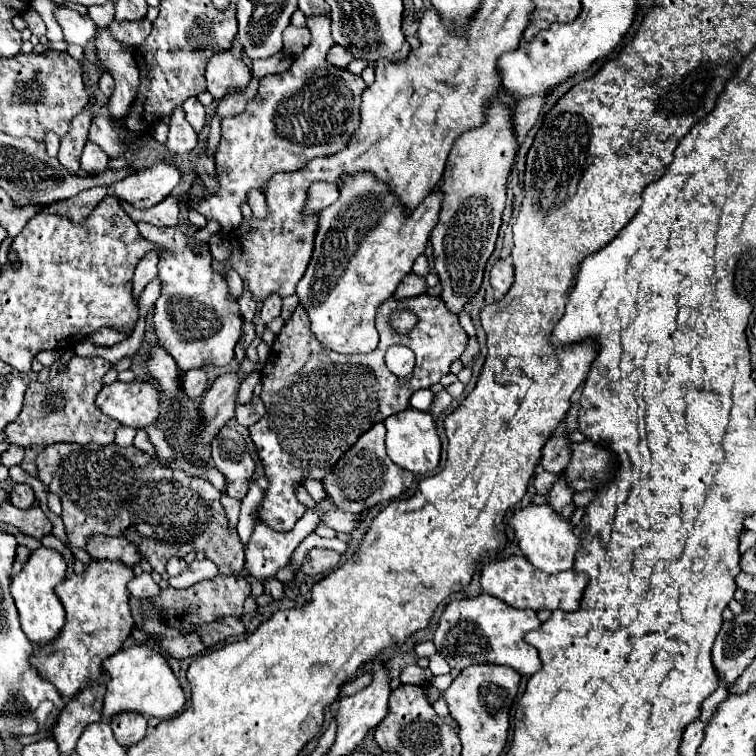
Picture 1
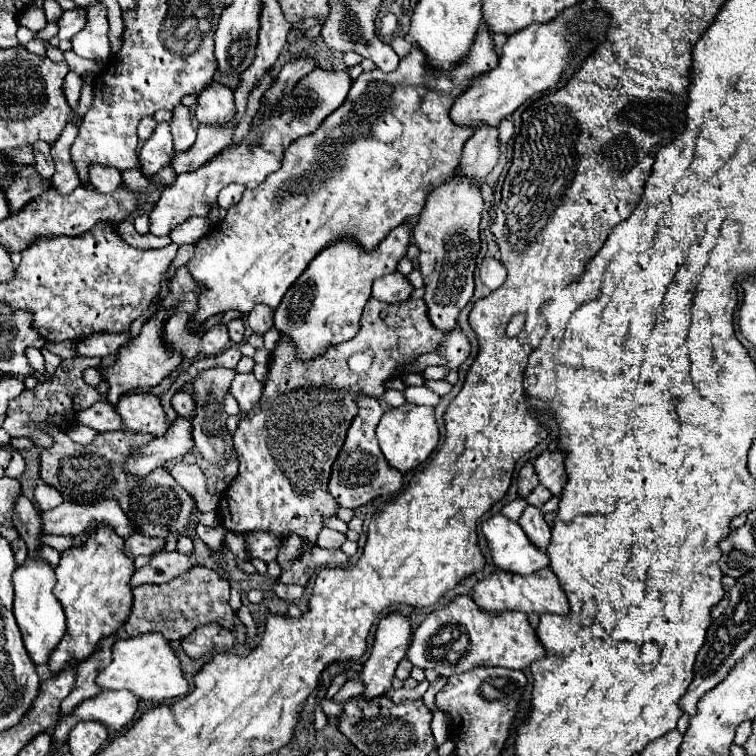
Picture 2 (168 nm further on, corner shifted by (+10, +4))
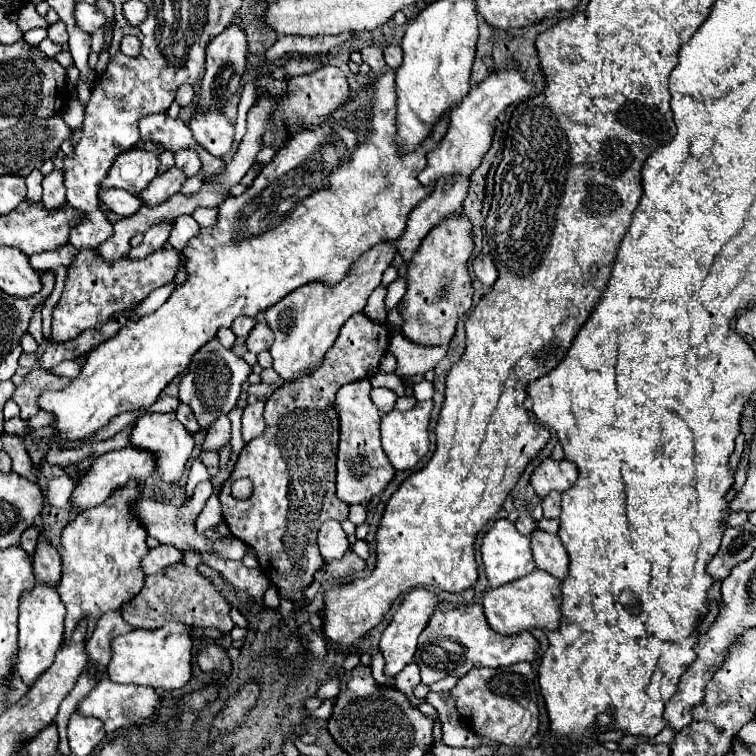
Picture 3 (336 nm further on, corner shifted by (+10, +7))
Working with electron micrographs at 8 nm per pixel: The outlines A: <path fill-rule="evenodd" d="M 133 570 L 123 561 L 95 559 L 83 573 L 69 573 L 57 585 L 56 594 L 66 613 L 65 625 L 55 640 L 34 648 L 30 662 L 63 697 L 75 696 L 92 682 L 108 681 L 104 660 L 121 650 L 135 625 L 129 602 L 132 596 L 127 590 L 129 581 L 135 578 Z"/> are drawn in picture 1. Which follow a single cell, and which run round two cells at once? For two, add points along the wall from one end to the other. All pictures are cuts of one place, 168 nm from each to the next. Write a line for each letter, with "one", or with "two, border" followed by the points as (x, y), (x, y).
A: one

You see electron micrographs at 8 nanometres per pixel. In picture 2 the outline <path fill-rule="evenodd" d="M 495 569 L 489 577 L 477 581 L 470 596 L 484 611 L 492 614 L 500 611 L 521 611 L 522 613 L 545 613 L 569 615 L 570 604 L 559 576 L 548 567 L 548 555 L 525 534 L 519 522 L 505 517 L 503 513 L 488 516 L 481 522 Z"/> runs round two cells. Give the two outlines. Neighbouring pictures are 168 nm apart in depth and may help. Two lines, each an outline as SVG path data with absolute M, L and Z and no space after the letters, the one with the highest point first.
M503 513L488 516L481 522L495 568L513 574L530 575L548 567L548 555L525 534L519 522Z
M543 567L530 575L513 574L495 568L489 577L477 581L472 589L470 596L473 601L492 614L500 611L521 611L526 614L538 613L539 616L545 613L565 616L570 612L570 604L559 576L550 567Z

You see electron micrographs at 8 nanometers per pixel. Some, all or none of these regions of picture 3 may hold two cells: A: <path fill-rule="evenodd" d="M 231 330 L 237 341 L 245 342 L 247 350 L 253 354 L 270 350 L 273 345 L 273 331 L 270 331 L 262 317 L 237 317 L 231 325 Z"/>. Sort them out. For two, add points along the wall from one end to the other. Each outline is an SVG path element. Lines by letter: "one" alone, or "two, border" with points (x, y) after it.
A: two, border (259, 318), (248, 335), (242, 340)

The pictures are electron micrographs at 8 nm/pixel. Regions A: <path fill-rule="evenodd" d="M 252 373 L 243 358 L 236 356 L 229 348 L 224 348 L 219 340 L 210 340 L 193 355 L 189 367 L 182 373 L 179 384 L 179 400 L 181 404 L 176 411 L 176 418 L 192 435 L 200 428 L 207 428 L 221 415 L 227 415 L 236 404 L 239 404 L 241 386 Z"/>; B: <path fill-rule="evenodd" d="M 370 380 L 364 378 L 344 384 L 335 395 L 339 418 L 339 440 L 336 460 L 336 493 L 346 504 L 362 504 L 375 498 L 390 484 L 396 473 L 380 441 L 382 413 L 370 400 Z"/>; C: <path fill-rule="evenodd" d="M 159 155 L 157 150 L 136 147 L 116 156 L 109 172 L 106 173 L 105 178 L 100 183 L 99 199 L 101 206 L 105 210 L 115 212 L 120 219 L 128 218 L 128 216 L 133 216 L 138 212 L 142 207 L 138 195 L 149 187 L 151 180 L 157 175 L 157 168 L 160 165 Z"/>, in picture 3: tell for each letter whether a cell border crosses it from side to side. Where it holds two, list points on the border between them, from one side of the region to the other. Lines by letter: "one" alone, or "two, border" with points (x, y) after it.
A: two, border (181, 403), (186, 404), (190, 408), (200, 427)
B: one
C: two, border (99, 192), (105, 188), (119, 187), (137, 195)

